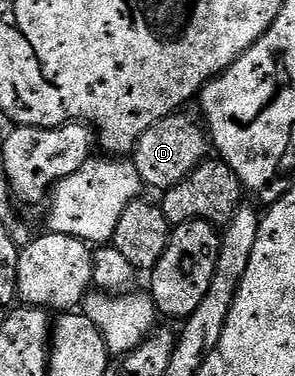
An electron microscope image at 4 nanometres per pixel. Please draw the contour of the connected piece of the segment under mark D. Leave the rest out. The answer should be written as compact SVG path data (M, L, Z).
M176 113L157 121L157 125L153 125L140 137L133 152L133 162L148 188L166 189L177 185L208 158L209 136L206 130L196 123L187 113Z

